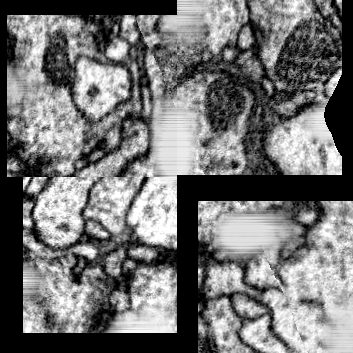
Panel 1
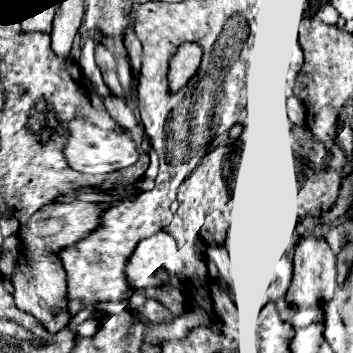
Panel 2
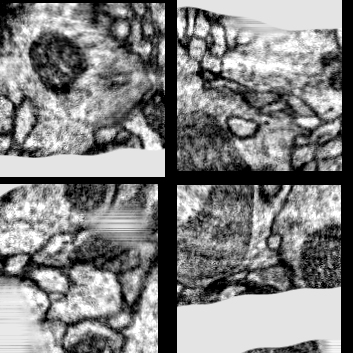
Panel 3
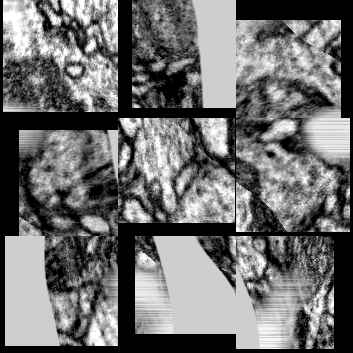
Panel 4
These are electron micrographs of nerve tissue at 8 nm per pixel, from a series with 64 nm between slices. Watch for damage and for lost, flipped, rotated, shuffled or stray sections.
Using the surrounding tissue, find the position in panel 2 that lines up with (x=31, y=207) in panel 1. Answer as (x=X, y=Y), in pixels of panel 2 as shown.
(x=14, y=292)

